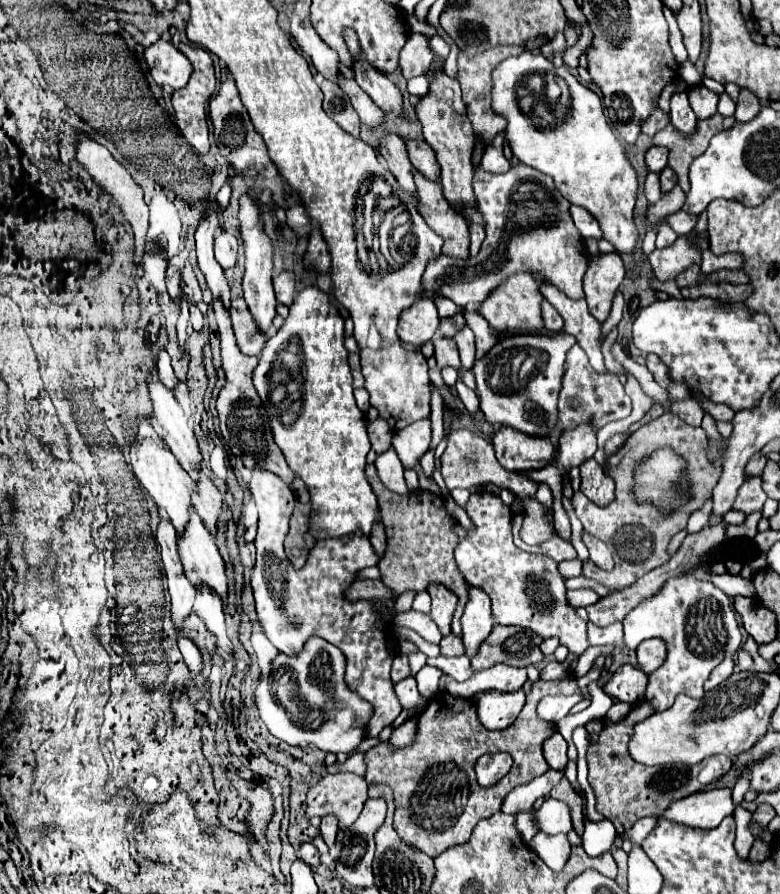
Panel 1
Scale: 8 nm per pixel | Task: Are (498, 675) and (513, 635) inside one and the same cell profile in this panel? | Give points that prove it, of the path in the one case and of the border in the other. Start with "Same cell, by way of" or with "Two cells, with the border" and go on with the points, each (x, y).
Two cells, with the border (474, 672), (488, 670), (489, 668), (492, 668), (493, 666), (498, 666), (499, 664), (508, 664), (509, 666), (514, 666), (517, 668), (526, 668)

